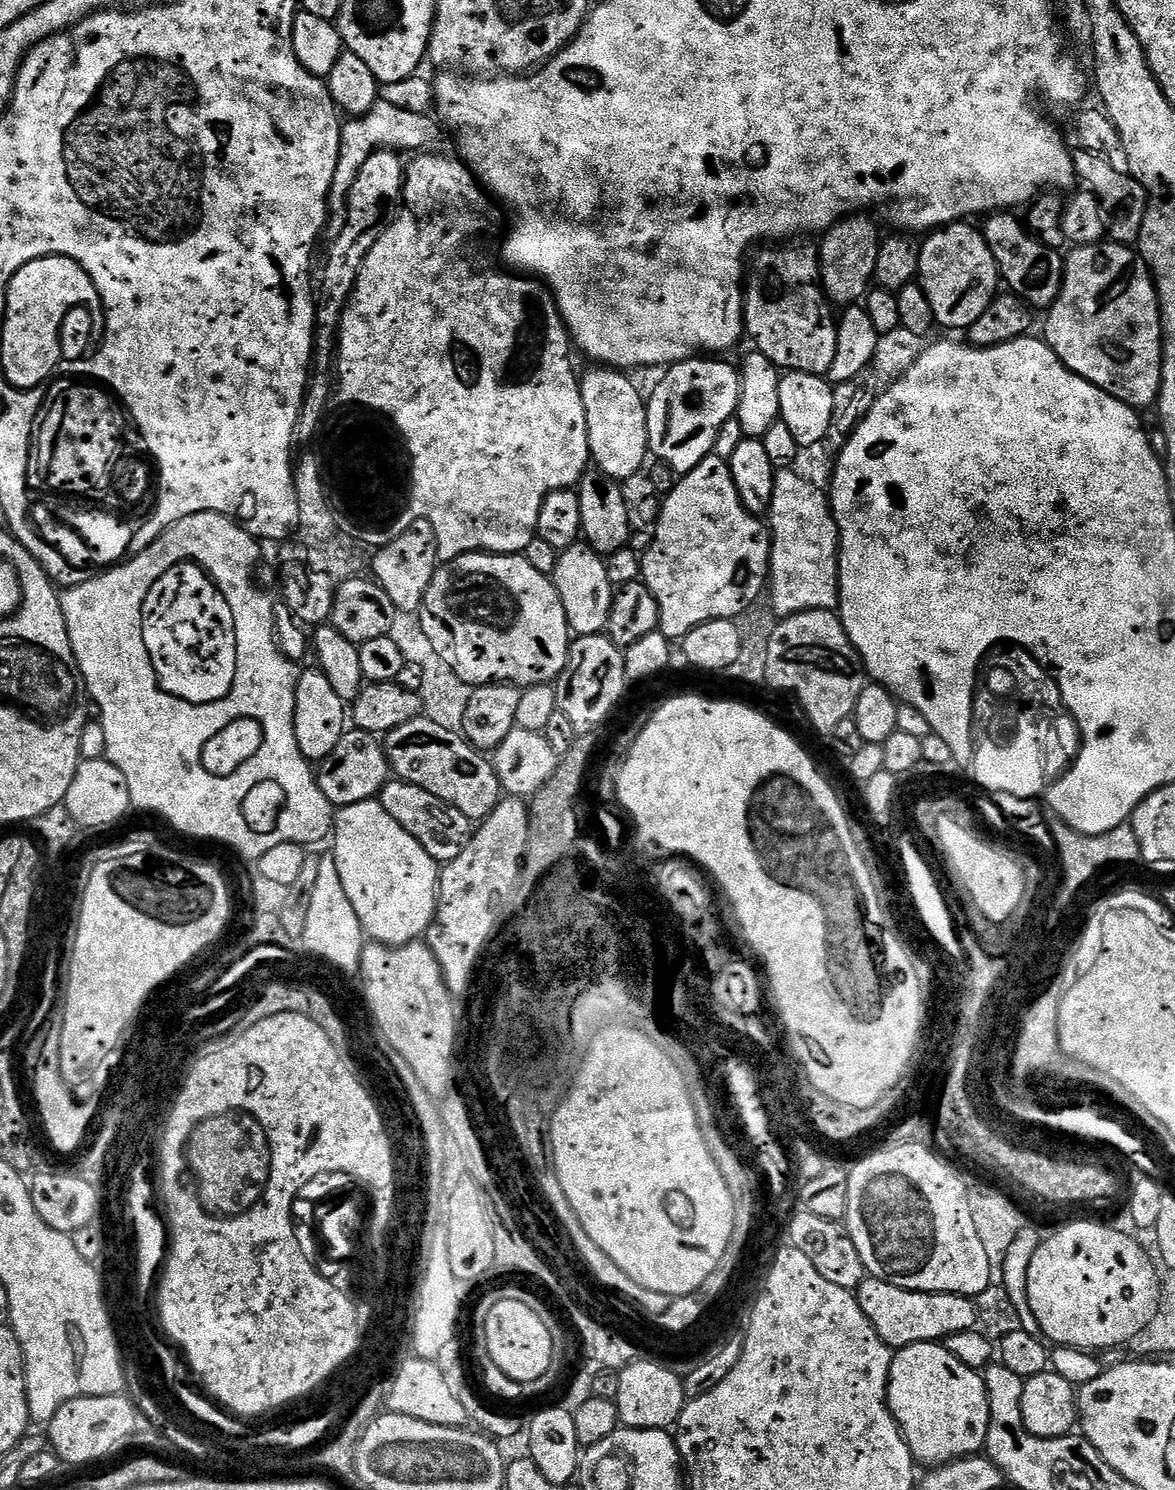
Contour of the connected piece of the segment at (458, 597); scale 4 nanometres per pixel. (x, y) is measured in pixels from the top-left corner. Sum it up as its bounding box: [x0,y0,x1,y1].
[419,552,570,689]

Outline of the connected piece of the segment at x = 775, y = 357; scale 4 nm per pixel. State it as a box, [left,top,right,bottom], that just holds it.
[744,242,838,376]

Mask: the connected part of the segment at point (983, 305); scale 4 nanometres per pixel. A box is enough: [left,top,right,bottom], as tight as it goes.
[918,222,1002,329]

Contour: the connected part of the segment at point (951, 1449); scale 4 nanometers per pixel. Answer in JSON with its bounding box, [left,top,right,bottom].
[888,1343,990,1466]

